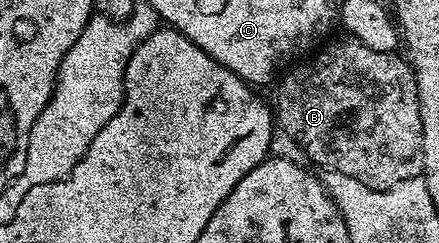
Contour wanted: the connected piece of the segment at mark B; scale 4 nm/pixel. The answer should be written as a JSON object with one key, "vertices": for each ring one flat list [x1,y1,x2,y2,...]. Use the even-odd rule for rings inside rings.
{"vertices":[[344,38,327,44,314,59,306,58,301,61,306,63,298,62,280,76,275,119,280,130,286,131,303,148,307,159,318,163,321,169,338,171,355,177,355,181,363,181,371,189,386,191,403,181,418,178,423,172,423,129,417,82,413,68,404,58,400,59,400,54,367,49,357,39]]}

